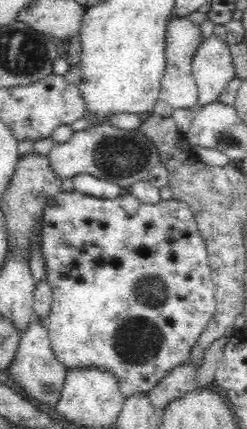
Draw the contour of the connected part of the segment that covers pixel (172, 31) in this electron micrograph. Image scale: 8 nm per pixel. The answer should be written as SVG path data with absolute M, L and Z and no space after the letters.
M170 17L165 35L166 67L161 79L159 98L173 109L194 109L197 103L197 83L191 72L191 59L204 37L198 25L186 18Z

